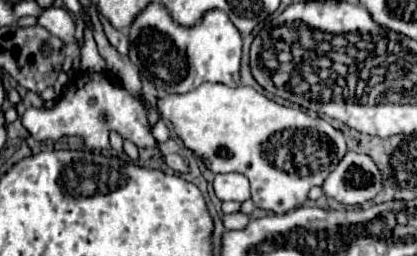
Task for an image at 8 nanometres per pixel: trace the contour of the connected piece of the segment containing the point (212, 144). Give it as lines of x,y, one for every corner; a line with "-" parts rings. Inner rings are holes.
204,82
196,90
188,94
174,94
158,100
158,110
162,118
168,118
176,134
184,140
194,154
204,158
204,164
214,172
242,172
252,186
252,200
258,208
270,210
274,214
284,214
288,210
300,208
312,186
322,186
326,176
338,166
338,162
346,154
344,134
332,128
330,122
322,118
312,118
297,105
284,106
268,98
265,93
258,92
241,83
240,88
230,88
224,84
208,84
-
304,128
320,140
316,148
316,156
308,156
302,164
294,166
294,170
286,172
276,168
268,158
264,148
276,132
298,130

